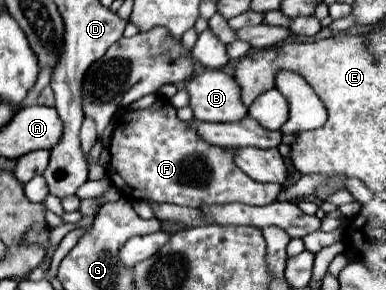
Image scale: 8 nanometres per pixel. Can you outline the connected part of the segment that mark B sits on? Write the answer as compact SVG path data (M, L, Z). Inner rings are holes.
M204 71L186 83L194 119L210 123L234 123L248 115L248 107L240 101L236 79L224 71Z

